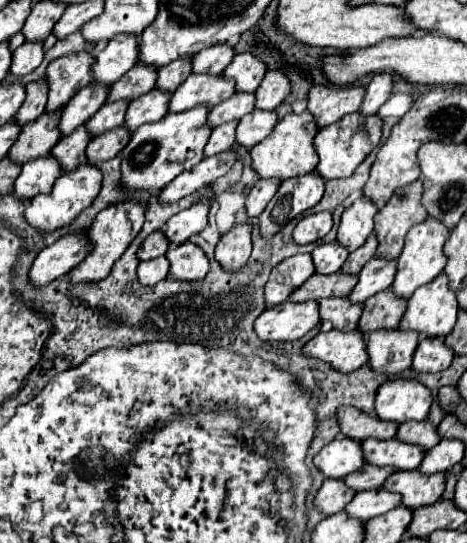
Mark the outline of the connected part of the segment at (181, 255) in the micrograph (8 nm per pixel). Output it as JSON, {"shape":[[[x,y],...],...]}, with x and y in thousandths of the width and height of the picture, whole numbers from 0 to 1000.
{"shape":[[[411,446],[364,453],[355,475],[364,479],[364,505],[377,516],[428,516],[450,497],[437,460]]]}

